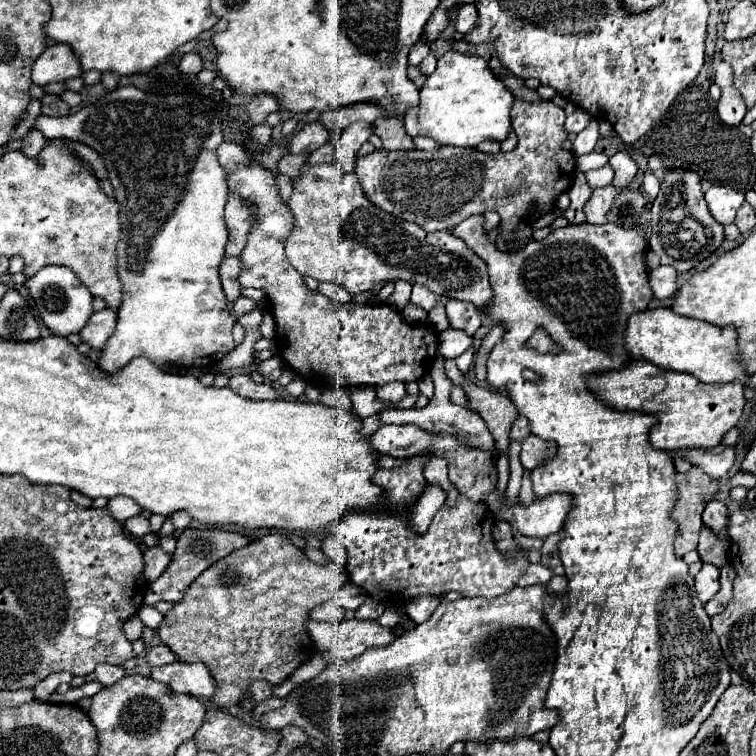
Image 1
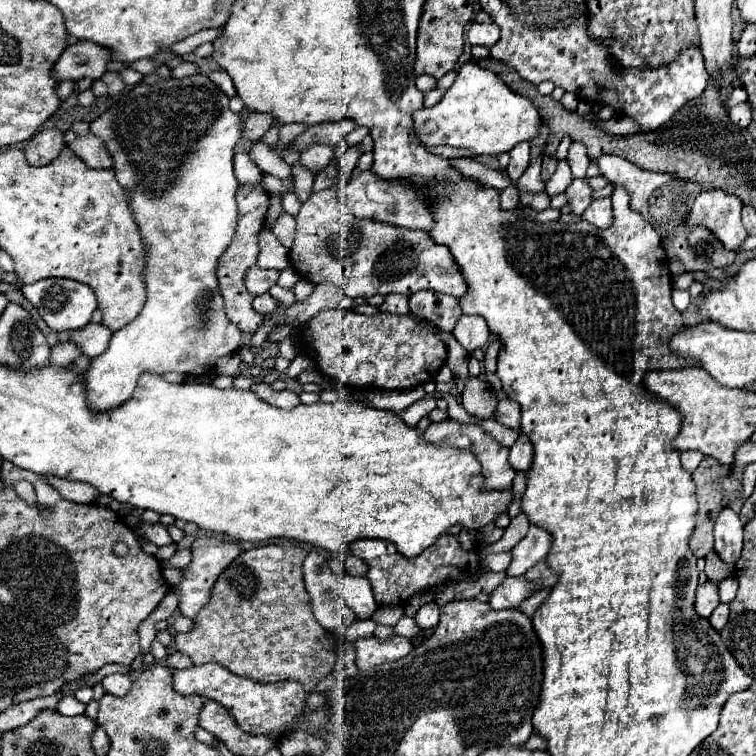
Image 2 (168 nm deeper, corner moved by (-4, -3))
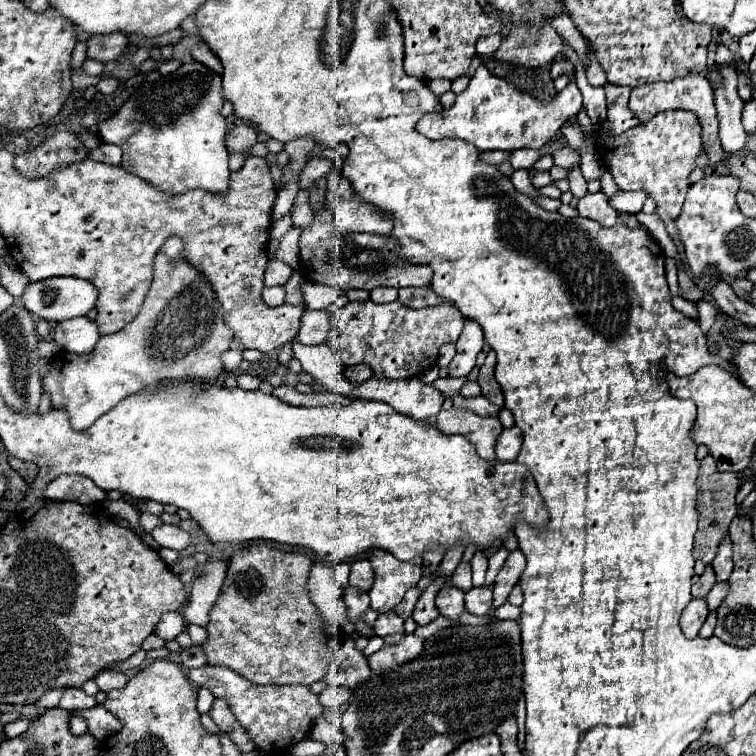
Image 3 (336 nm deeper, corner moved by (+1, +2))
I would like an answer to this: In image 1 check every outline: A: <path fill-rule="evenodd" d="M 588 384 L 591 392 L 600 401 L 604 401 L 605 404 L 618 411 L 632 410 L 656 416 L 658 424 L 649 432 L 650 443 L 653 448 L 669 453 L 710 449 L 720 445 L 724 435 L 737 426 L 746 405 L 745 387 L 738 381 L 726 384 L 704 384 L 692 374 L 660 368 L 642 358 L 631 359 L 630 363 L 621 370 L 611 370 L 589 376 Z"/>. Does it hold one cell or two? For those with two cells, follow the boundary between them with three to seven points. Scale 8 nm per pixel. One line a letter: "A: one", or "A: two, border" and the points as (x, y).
A: one

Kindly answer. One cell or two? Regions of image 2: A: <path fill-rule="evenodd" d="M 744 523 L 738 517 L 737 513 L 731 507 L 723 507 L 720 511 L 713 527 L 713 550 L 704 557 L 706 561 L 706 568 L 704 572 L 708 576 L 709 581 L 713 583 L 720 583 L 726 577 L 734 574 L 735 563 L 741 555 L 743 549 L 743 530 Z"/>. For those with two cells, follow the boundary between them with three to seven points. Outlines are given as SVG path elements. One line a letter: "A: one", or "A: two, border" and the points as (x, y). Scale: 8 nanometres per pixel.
A: two, border (712, 550), (726, 563), (733, 566)

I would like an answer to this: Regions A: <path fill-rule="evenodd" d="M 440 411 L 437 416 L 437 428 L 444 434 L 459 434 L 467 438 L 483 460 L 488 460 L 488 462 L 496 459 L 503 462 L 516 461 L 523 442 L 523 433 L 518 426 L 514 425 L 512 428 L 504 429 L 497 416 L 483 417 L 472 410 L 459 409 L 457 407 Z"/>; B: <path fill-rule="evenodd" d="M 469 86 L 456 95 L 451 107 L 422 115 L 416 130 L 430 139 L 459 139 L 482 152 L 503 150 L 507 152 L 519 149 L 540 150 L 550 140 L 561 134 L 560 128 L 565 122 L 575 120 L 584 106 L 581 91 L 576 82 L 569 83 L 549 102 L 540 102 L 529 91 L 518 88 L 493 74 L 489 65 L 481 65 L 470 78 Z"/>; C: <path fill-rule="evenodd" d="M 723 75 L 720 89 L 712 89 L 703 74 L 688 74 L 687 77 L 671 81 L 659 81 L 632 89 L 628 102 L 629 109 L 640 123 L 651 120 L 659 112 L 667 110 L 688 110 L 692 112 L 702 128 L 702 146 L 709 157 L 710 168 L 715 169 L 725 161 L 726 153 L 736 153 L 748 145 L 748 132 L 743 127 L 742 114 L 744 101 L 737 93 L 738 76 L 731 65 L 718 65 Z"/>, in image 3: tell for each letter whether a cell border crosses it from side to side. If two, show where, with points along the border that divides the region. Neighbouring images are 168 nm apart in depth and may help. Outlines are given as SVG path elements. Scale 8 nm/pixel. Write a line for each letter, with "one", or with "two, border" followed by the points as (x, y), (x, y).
A: two, border (504, 429), (496, 437), (494, 444), (496, 458)
B: one
C: two, border (714, 89), (713, 100), (718, 119), (719, 141), (725, 153)

